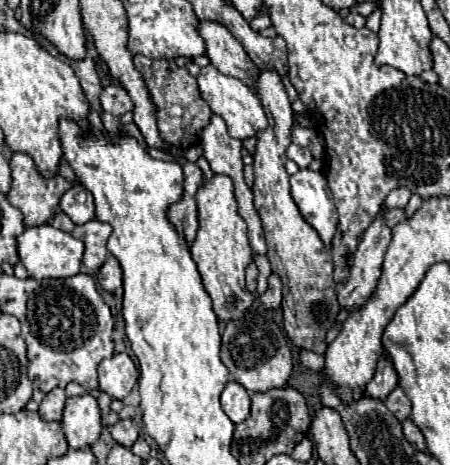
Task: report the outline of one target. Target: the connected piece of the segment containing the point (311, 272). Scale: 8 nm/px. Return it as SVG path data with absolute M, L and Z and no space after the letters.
M262 68L258 70L258 74L254 76L254 92L262 102L262 108L266 112L268 118L268 128L258 132L258 142L256 142L256 152L254 152L254 206L258 210L258 216L262 220L262 228L264 228L264 238L266 238L266 256L272 264L272 272L282 280L282 314L284 314L284 330L288 334L288 338L292 340L294 346L298 346L300 350L314 350L316 354L324 354L326 344L324 344L324 336L330 328L334 328L336 324L336 316L340 312L338 300L336 300L336 288L334 288L334 280L332 280L332 254L328 250L328 246L322 242L320 234L302 218L298 206L294 204L292 196L290 196L290 182L288 182L288 174L286 174L286 148L292 142L290 140L290 128L294 124L294 110L290 108L290 100L286 94L286 88L278 76L276 70L272 68Z

